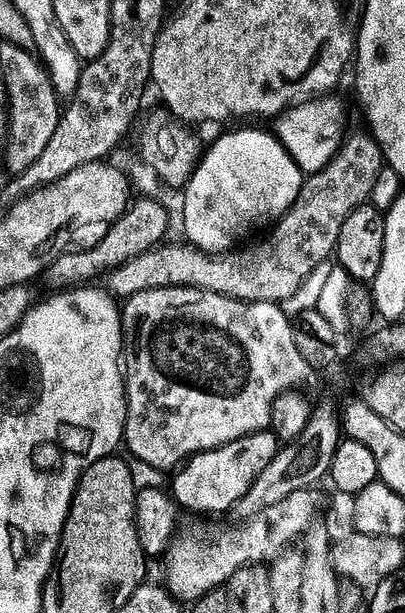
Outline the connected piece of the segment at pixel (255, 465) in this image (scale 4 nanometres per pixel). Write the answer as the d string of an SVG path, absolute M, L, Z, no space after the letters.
M266 431L252 433L249 437L223 446L222 449L198 453L176 470L177 478L174 481L172 478L171 481L171 496L182 510L194 509L197 512L194 514L197 515L228 514L251 491L252 485L270 466L278 450L278 437L274 432Z

